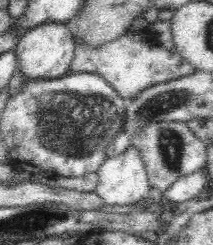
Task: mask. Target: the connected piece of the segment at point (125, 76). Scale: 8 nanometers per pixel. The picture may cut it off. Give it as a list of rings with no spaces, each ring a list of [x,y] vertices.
[[[128,27],[115,39],[99,45],[90,45],[82,38],[76,39],[75,54],[69,73],[90,72],[100,75],[122,99],[131,100],[144,88],[183,78],[183,76],[193,74],[195,69],[182,56],[167,51],[148,28],[134,31],[132,27]]]

